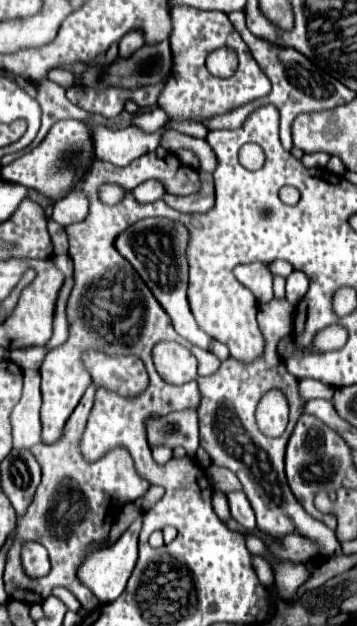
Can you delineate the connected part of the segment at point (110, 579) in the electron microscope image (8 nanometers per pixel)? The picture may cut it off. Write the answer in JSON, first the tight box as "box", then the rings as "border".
{"box":[77,515,143,604],"border":[[[143,515],[125,530],[125,534],[111,548],[101,548],[101,550],[95,550],[93,554],[89,554],[81,562],[81,566],[77,570],[79,582],[83,586],[87,586],[99,600],[103,600],[103,604],[113,602],[125,590],[125,584],[127,584],[127,580],[129,580],[129,576],[131,576],[138,558],[138,540],[142,528],[142,520]]]}

